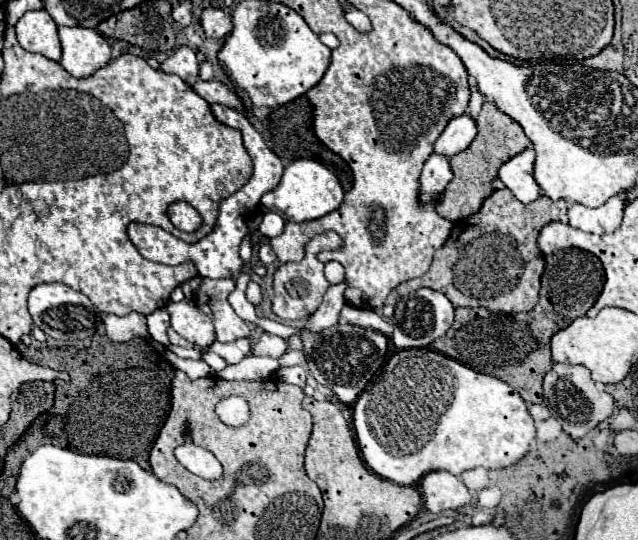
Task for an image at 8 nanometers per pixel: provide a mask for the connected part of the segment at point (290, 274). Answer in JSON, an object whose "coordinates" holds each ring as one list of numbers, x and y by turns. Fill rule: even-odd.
{"coordinates":[[305,256,301,262,287,262,281,264,275,272,275,280,273,280,273,314,277,314,279,318,305,318,311,316,319,304,321,298,325,294,325,290,329,288,329,282,323,274,323,264,315,258,315,256]]}

